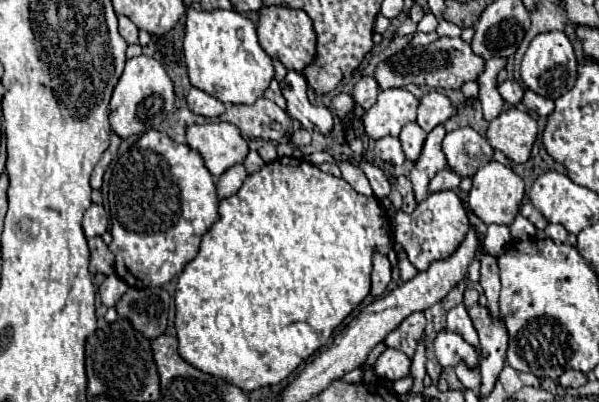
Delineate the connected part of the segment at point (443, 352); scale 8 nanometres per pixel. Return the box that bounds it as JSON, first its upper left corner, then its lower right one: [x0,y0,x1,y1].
[435,330,481,368]

